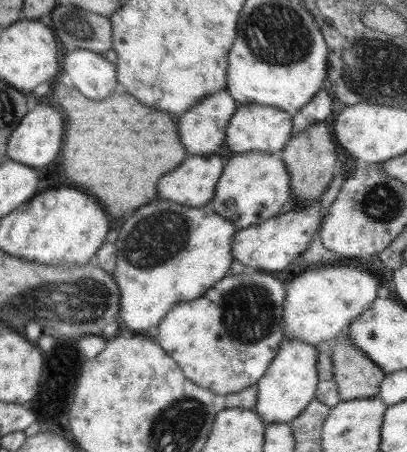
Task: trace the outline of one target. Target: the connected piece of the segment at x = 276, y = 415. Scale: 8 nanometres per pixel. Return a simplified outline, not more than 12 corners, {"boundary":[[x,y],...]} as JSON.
{"boundary":[[284,339],[255,412],[289,424],[315,398],[318,347]]}

